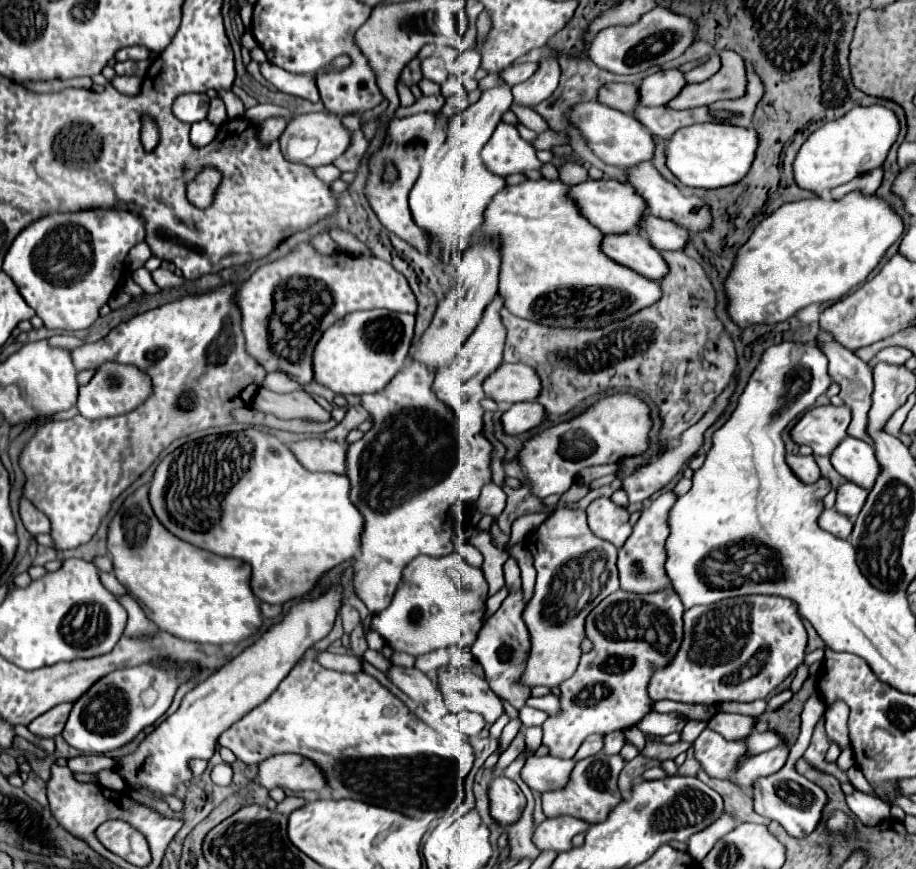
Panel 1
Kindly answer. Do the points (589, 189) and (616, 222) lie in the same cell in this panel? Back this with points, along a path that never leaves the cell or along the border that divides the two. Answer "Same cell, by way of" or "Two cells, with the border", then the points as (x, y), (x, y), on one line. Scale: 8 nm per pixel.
Same cell, by way of (610, 204), (611, 219)

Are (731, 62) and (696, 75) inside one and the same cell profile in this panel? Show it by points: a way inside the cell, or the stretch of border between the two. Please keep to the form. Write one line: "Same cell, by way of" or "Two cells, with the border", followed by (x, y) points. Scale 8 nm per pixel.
Two cells, with the border (687, 83), (705, 82), (706, 80), (709, 80), (712, 76), (714, 76), (714, 74), (716, 74), (718, 70), (720, 70), (721, 60), (716, 52)

